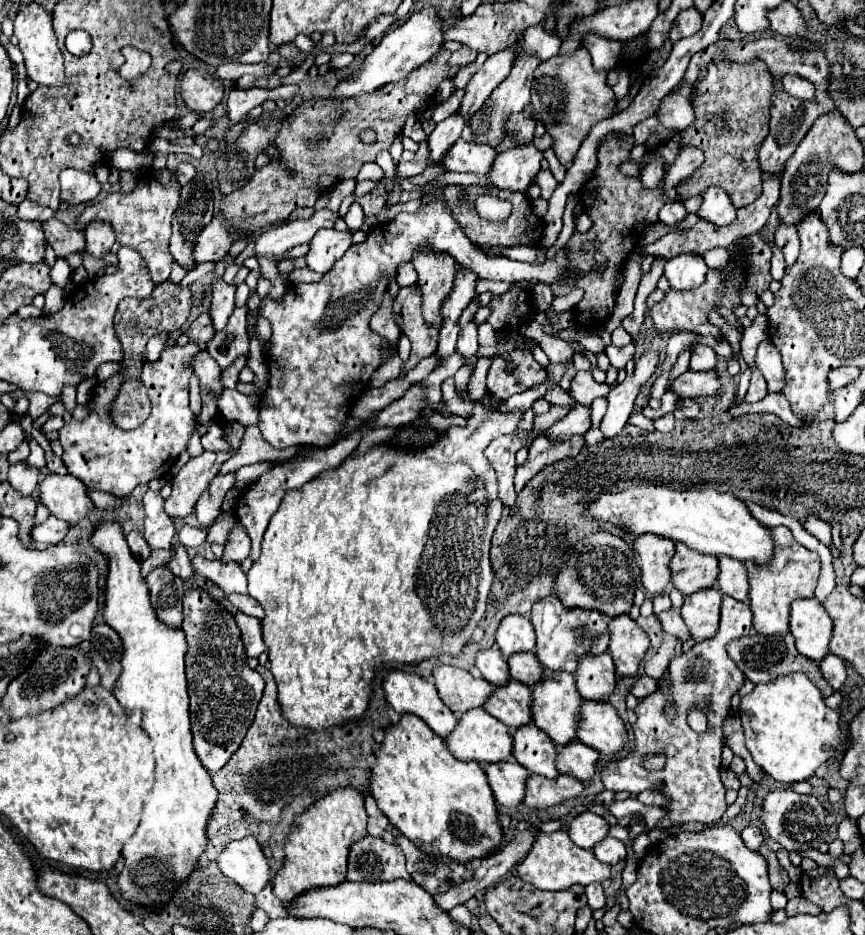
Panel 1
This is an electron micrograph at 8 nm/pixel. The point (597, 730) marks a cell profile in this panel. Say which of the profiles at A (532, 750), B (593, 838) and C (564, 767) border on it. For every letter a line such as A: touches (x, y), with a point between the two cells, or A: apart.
A: apart
B: apart
C: touches (588, 746)

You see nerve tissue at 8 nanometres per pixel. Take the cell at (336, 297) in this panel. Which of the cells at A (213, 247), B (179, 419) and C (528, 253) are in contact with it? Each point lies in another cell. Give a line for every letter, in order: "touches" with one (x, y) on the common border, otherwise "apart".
A: apart
B: apart
C: touches (516, 259)

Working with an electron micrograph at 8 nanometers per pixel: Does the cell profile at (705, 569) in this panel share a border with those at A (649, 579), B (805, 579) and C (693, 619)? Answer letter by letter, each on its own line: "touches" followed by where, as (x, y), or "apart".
A: touches (670, 563)
B: apart
C: touches (699, 590)

